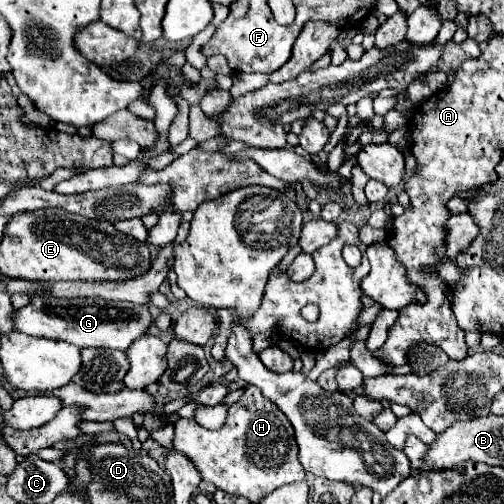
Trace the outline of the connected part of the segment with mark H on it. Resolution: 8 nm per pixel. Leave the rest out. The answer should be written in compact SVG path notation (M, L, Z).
M257 386L245 388L243 396L229 408L227 420L219 430L207 430L195 420L177 420L173 450L187 456L205 482L245 496L249 502L261 502L275 488L305 478L305 470L297 458L293 426L273 402L263 398Z

